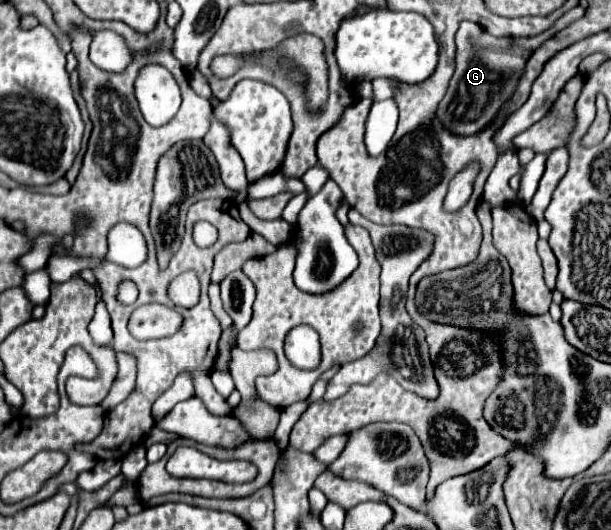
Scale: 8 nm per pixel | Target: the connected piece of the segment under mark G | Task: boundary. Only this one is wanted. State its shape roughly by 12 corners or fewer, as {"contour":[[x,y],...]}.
{"contour":[[457,28],[437,106],[451,134],[483,130],[513,94],[527,38]]}

